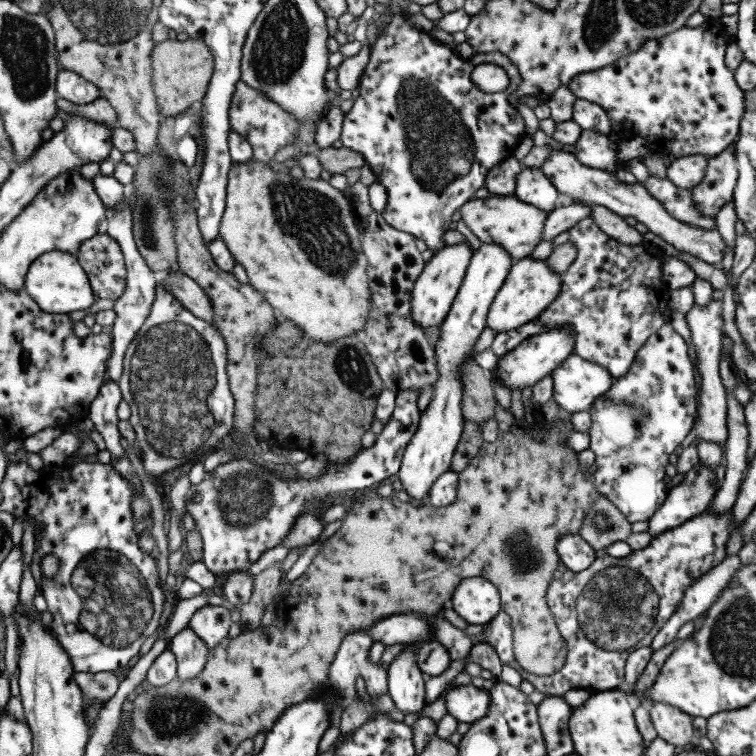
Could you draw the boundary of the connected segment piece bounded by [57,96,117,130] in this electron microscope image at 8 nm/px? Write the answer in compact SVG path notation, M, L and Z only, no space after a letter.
M103 96L98 97L94 102L88 104L74 104L70 100L58 97L57 108L61 108L67 113L76 113L82 118L102 123L112 130L116 128L117 114L112 105Z

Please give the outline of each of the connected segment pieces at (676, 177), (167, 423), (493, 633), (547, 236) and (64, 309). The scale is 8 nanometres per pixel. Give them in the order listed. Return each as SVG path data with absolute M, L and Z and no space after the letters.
M706 156L677 158L667 167L667 177L680 188L691 191L704 178L709 159Z
M160 277L156 284L157 295L151 306L149 315L146 317L146 322L140 327L140 330L136 333L134 340L127 346L127 352L124 355L124 372L122 378L118 380L117 384L121 389L123 401L130 404L133 408L132 416L130 417L130 424L133 424L134 431L137 432L138 445L135 451L138 453L146 474L151 481L159 480L159 478L165 472L168 472L172 468L176 468L186 462L194 462L196 456L202 457L208 451L211 451L216 447L222 439L232 430L235 404L234 397L232 397L232 391L230 391L230 382L228 382L228 373L226 373L226 366L228 366L228 356L226 342L223 341L222 335L212 322L205 319L194 316L186 307L181 305L181 302L177 298L173 297L173 294L165 288L163 280L165 277Z
M731 511L721 512L721 514L716 514L715 512L703 512L702 514L697 514L693 516L690 520L684 522L680 526L676 528L672 528L667 530L666 532L660 533L658 536L654 536L650 541L650 544L643 548L642 550L632 551L626 557L612 557L610 555L603 555L602 557L598 557L586 570L582 572L572 572L571 570L564 571L560 579L552 579L550 581L549 587L547 588L546 600L548 606L550 607L552 616L554 617L555 623L557 624L558 630L560 631L561 636L564 638L564 641L567 644L567 657L564 663L564 666L558 671L555 672L550 677L540 676L536 674L532 674L522 667L519 666L518 661L515 660L515 656L513 653L513 642L514 642L514 634L512 632L511 627L511 618L504 611L500 611L489 623L487 623L486 628L483 630L484 636L486 640L481 642L482 644L487 644L491 646L492 649L496 650L500 660L502 663L508 664L508 666L512 666L519 673L520 676L524 680L528 680L535 687L535 690L539 690L543 692L545 695L564 695L568 690L574 690L574 688L584 688L591 693L597 691L609 691L613 689L617 689L619 685L622 685L625 679L625 664L628 656L630 656L630 652L636 650L638 648L649 646L657 632L668 622L672 613L678 608L680 602L684 598L685 590L695 581L699 576L704 576L711 568L714 568L717 564L720 564L726 558L726 543L729 539L730 533L735 529L734 521L730 521Z
M572 203L569 206L556 207L548 214L541 241L553 240L558 234L566 232L583 218L591 216L592 209L584 203Z
M51 250L32 261L25 276L25 291L46 313L67 314L90 308L96 299L86 271L74 253Z

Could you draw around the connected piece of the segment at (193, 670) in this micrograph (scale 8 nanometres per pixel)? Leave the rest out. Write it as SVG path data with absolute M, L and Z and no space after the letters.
M189 626L171 638L169 649L175 654L177 676L182 680L193 679L202 672L209 649Z

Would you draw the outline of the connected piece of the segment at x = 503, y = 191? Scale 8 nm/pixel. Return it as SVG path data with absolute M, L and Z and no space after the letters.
M509 157L486 174L484 187L491 195L511 196L515 192L516 179L521 169L522 162Z

